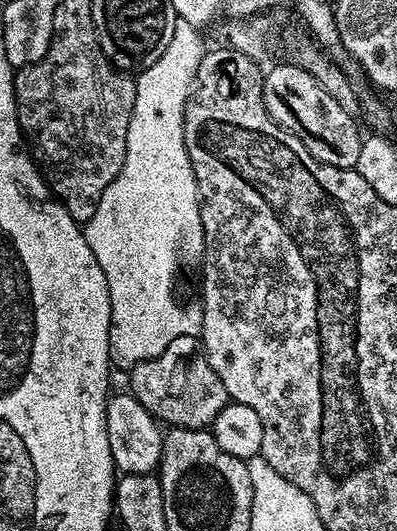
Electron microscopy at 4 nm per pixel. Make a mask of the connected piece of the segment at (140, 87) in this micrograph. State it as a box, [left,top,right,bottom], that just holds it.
[85,23,205,370]

